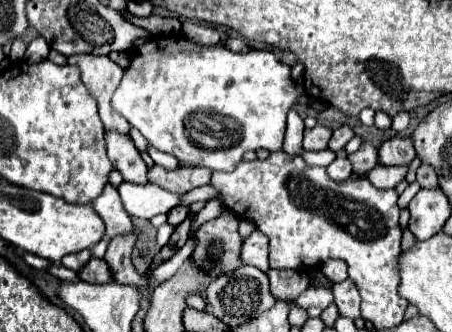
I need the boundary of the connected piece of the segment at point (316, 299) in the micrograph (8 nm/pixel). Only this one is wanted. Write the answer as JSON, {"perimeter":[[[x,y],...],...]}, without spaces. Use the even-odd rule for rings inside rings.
{"perimeter":[[[309,287],[295,301],[301,303],[301,307],[305,307],[305,309],[309,309],[309,307],[321,307],[321,309],[325,309],[329,303],[333,303],[333,293],[327,287]]]}

